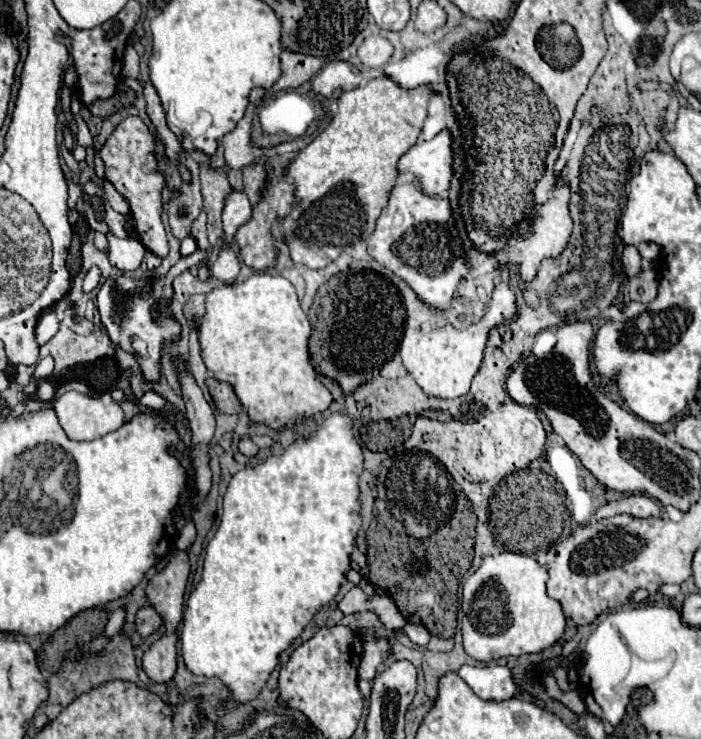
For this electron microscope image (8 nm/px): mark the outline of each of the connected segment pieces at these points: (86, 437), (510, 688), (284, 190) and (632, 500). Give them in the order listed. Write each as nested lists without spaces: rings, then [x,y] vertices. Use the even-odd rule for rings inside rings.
[[[76,391],[60,395],[54,403],[54,411],[64,433],[72,441],[92,441],[126,423],[122,409],[114,401],[108,405]]]
[[[484,665],[460,667],[458,675],[468,683],[468,687],[484,701],[504,701],[518,695],[512,673],[502,665]]]
[[[272,181],[268,185],[268,189],[264,191],[262,201],[256,205],[256,209],[252,211],[252,217],[246,225],[242,225],[236,233],[236,243],[242,255],[242,261],[252,267],[254,271],[266,271],[270,267],[276,265],[276,249],[272,245],[272,235],[270,235],[270,227],[278,217],[286,217],[292,209],[294,203],[294,185],[286,183],[286,181]]]
[[[630,495],[624,499],[618,499],[614,503],[608,503],[604,507],[598,509],[596,519],[606,519],[606,517],[614,517],[620,513],[628,513],[634,517],[658,517],[660,509],[658,505],[648,497],[648,495]]]

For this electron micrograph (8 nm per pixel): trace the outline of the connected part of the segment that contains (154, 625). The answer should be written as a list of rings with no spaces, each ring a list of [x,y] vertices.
[[[144,607],[144,609],[140,609],[140,611],[136,613],[134,627],[136,627],[136,631],[138,631],[140,637],[148,637],[148,635],[154,633],[156,629],[160,629],[160,625],[162,625],[162,619],[160,619],[160,615],[158,615],[154,609]]]

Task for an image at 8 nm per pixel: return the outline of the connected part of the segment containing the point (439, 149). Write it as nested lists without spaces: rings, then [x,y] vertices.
[[[448,131],[438,133],[430,141],[418,139],[398,161],[398,173],[412,173],[420,189],[428,195],[442,195],[452,179],[452,137]]]

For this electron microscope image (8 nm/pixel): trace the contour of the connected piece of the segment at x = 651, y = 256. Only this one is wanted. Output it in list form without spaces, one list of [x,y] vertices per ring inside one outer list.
[[[640,243],[638,249],[642,259],[648,259],[648,261],[654,261],[660,255],[660,247],[656,243]]]

